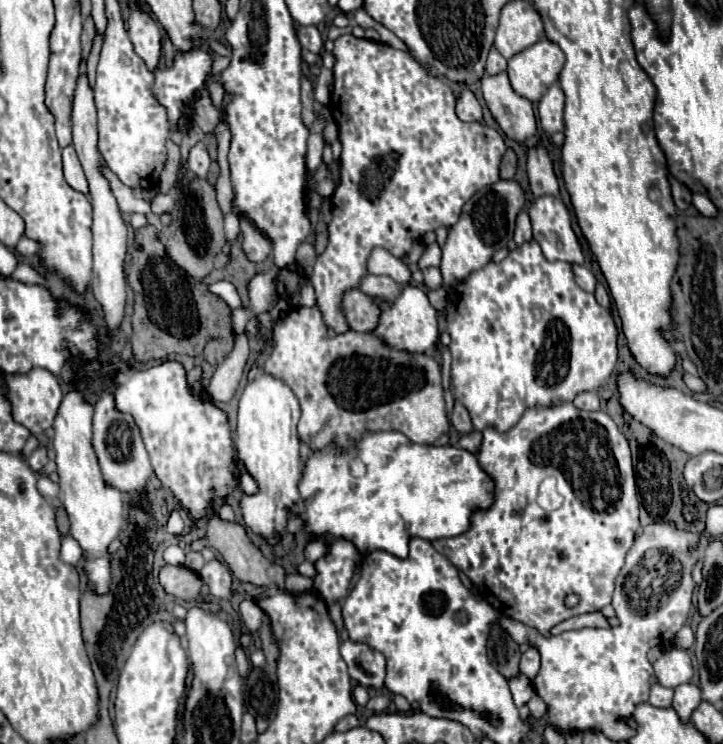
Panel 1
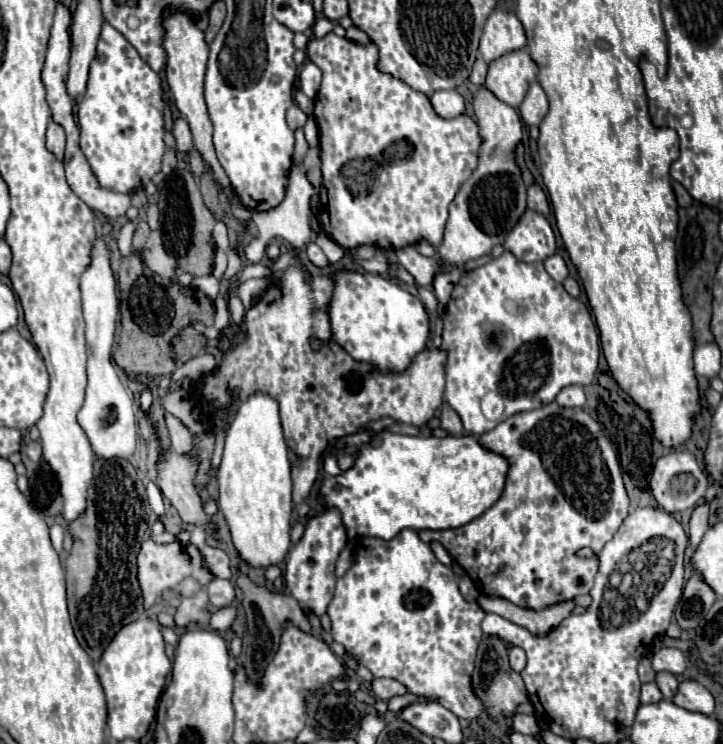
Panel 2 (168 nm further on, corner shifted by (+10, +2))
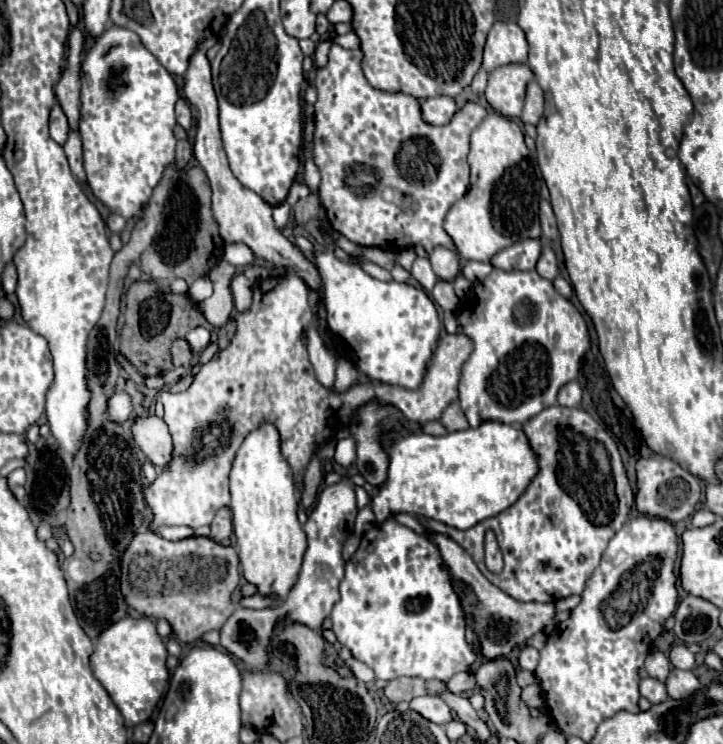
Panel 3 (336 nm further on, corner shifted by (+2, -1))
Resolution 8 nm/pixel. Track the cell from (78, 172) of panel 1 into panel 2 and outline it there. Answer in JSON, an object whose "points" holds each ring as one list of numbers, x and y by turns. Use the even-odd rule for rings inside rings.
{"points":[[53,119,47,125,47,149,57,155,57,159,63,159,63,149,65,149,65,131,59,123]]}

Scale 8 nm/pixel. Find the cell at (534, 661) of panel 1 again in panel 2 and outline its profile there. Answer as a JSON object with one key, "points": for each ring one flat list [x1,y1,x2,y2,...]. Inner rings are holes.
{"points":[[511,647,511,649,509,649,509,661,511,661,513,671,523,671,523,667,525,667,525,663,527,663,525,651,523,651,521,647]]}

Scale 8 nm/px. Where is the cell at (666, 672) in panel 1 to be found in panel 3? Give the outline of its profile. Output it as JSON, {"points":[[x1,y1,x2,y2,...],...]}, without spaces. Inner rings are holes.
{"points":[[673,646,669,652,669,660,679,670,693,670,695,668,695,654,687,646]]}

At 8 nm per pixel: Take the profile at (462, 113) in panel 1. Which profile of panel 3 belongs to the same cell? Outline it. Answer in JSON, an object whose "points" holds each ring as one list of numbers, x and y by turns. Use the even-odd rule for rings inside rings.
{"points":[[437,96,437,98,427,98,421,104,423,110,423,120,435,126,447,124,451,122,453,114,459,110,453,98,445,98,445,96]]}

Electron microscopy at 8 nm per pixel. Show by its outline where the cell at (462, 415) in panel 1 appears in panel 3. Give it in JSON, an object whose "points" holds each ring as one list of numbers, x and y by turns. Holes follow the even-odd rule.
{"points":[[451,402,443,416,441,416,441,424,449,430,449,432,455,432,455,430,467,430,469,428,469,422,463,414,463,410,459,408,459,402]]}

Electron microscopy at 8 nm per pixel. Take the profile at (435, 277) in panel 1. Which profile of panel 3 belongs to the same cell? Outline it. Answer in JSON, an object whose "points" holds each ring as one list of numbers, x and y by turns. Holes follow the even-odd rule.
{"points":[[417,258,417,260,413,262,411,276,425,288,425,292,433,290,435,282,437,282,437,276,435,276,435,272,433,272,433,268,431,268,431,264,429,264,427,258]]}

